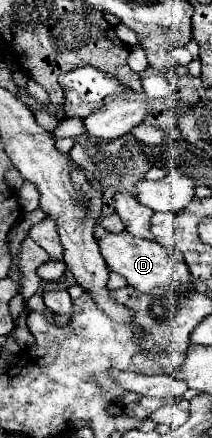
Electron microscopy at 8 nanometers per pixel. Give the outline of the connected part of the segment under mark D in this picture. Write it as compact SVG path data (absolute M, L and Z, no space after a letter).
M123 230L119 234L105 232L105 236L99 238L97 244L99 244L99 250L101 250L109 270L121 274L127 280L127 284L137 288L139 292L149 292L149 290L153 290L155 286L161 286L161 284L165 284L165 286L177 284L177 288L181 292L187 292L189 288L193 288L191 272L189 272L183 256L181 256L181 252L177 252L177 250L165 248L159 242L141 240L133 234L129 234L127 230Z

